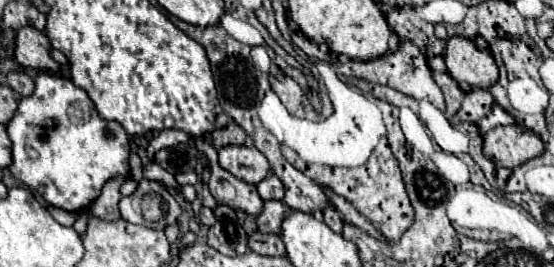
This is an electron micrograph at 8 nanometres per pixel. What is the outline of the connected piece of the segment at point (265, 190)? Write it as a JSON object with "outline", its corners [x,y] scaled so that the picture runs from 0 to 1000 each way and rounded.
{"outline":[[[484,655],[477,678],[469,678],[466,693],[466,723],[469,723],[469,738],[477,745],[477,753],[484,753],[484,745],[502,745],[502,753],[509,753],[513,745],[513,693],[509,693],[509,678],[498,663],[498,655]]]}

